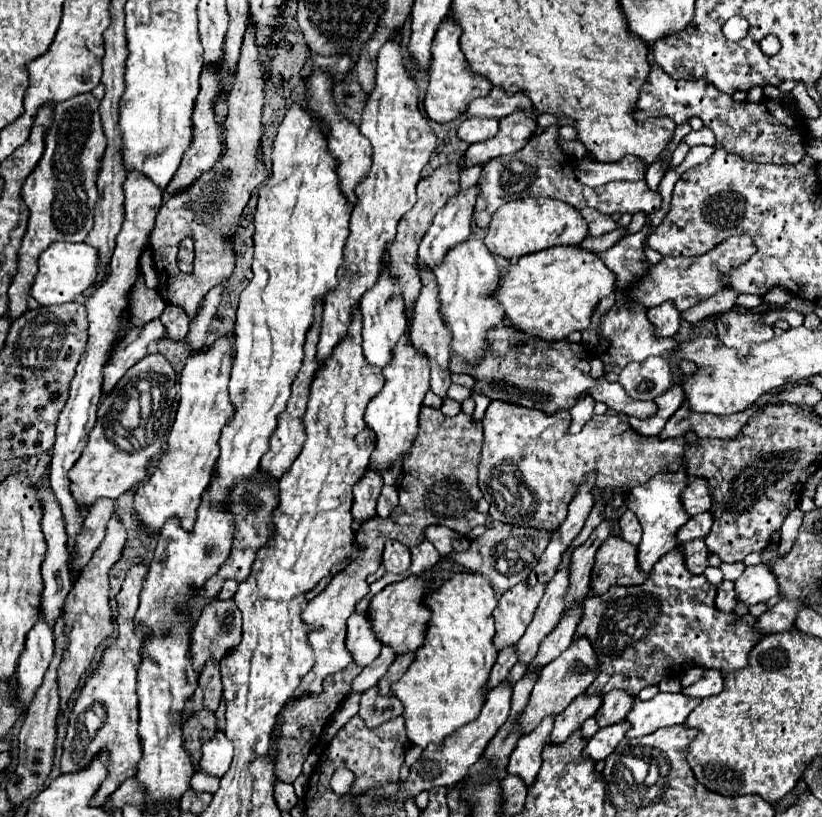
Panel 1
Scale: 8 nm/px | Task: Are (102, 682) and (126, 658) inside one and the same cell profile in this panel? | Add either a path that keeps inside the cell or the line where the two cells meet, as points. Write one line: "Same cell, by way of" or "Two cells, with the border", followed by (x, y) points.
Same cell, by way of (115, 673)

